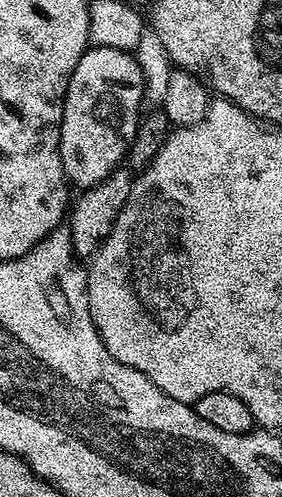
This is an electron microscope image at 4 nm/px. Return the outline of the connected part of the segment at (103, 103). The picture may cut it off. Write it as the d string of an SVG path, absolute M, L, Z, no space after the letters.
M90 45L79 64L75 64L67 84L59 136L63 172L74 187L90 189L122 165L137 135L144 86L144 73L134 55L123 50Z

